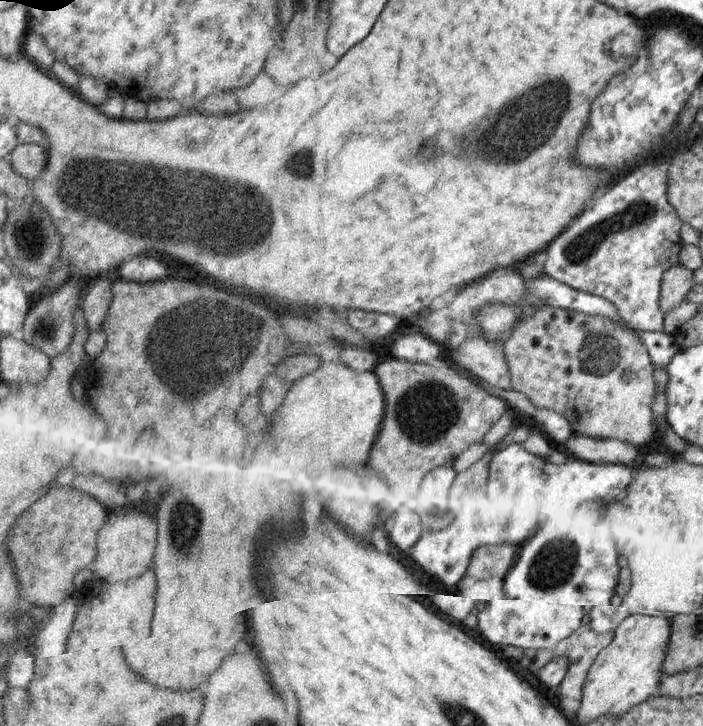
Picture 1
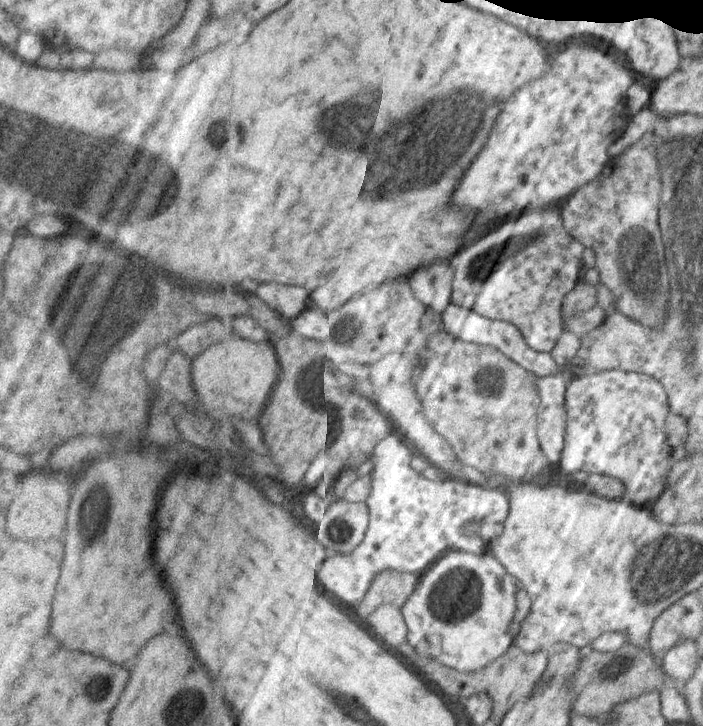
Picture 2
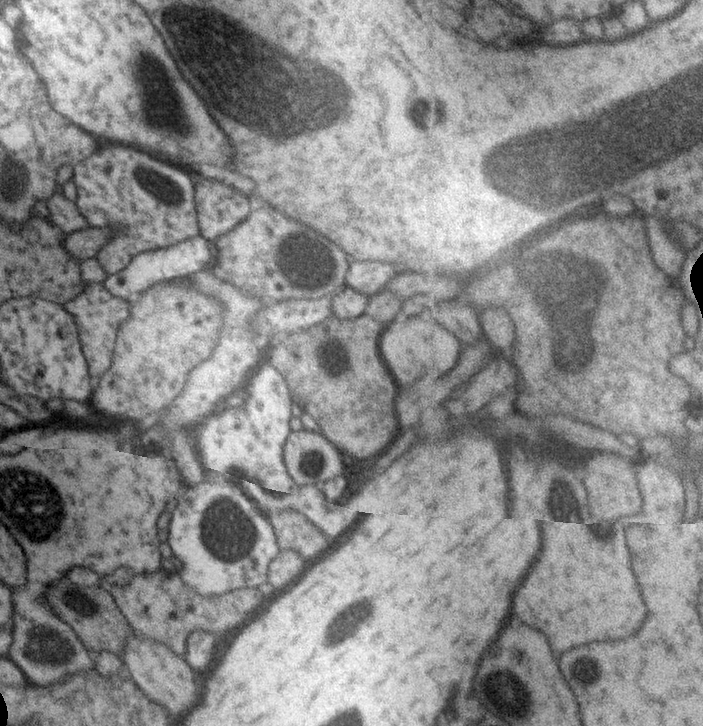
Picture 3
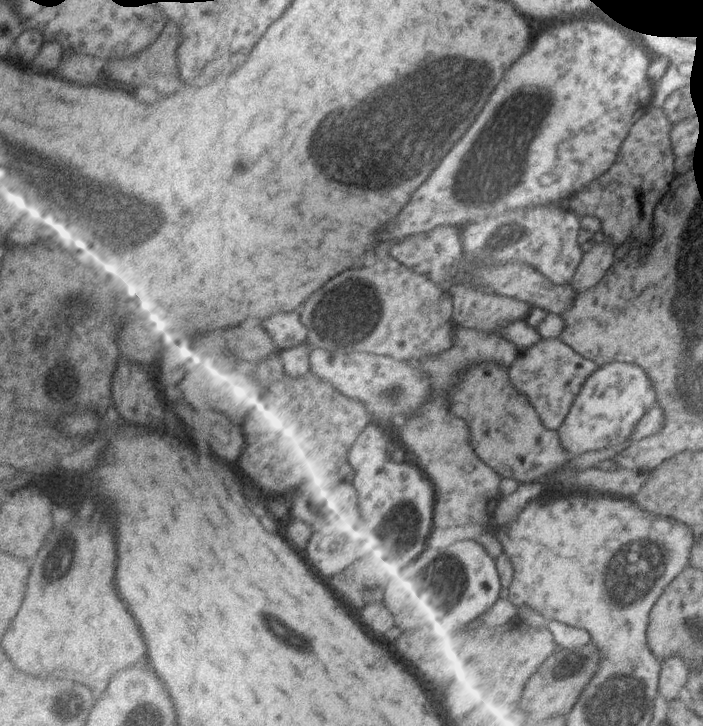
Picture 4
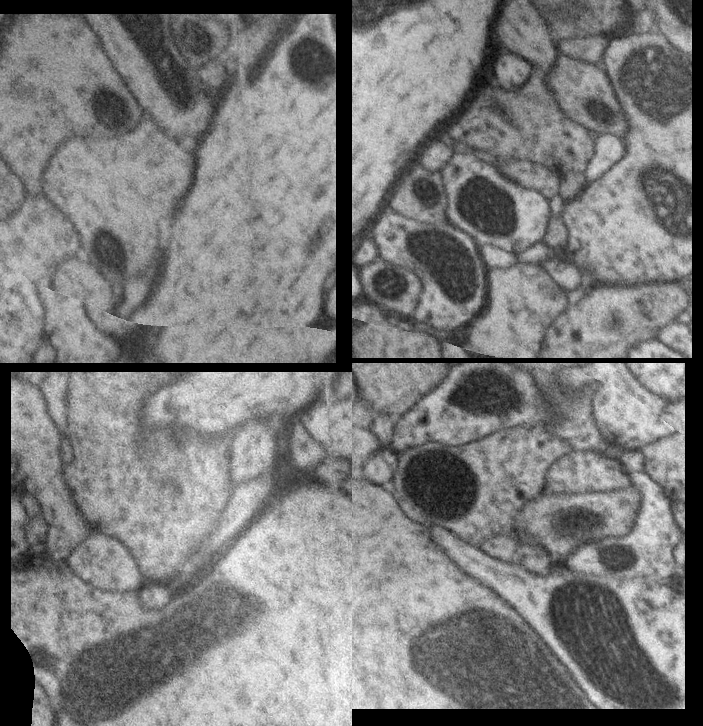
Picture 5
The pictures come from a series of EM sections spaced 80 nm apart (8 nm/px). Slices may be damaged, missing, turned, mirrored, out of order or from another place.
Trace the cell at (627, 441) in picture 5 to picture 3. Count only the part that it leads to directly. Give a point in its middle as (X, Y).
(97, 314)

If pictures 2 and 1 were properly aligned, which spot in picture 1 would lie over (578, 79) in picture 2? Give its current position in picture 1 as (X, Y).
(666, 50)

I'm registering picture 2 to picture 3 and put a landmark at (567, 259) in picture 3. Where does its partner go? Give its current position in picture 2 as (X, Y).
(91, 280)

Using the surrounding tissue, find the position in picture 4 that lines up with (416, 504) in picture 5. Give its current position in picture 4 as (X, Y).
(326, 293)

